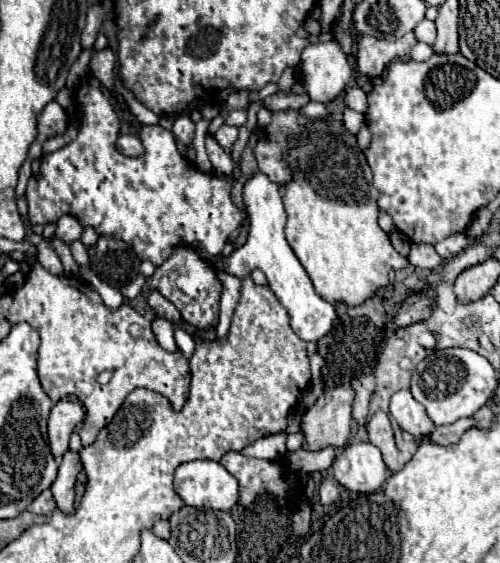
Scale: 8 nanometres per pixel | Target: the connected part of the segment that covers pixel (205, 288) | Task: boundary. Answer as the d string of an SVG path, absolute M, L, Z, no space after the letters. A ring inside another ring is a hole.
M179 247L169 261L165 261L155 269L153 277L147 281L147 287L143 289L143 297L149 297L155 289L179 309L181 319L185 323L203 331L215 329L219 319L219 301L221 301L223 285L213 265L201 255L197 255L191 247Z

